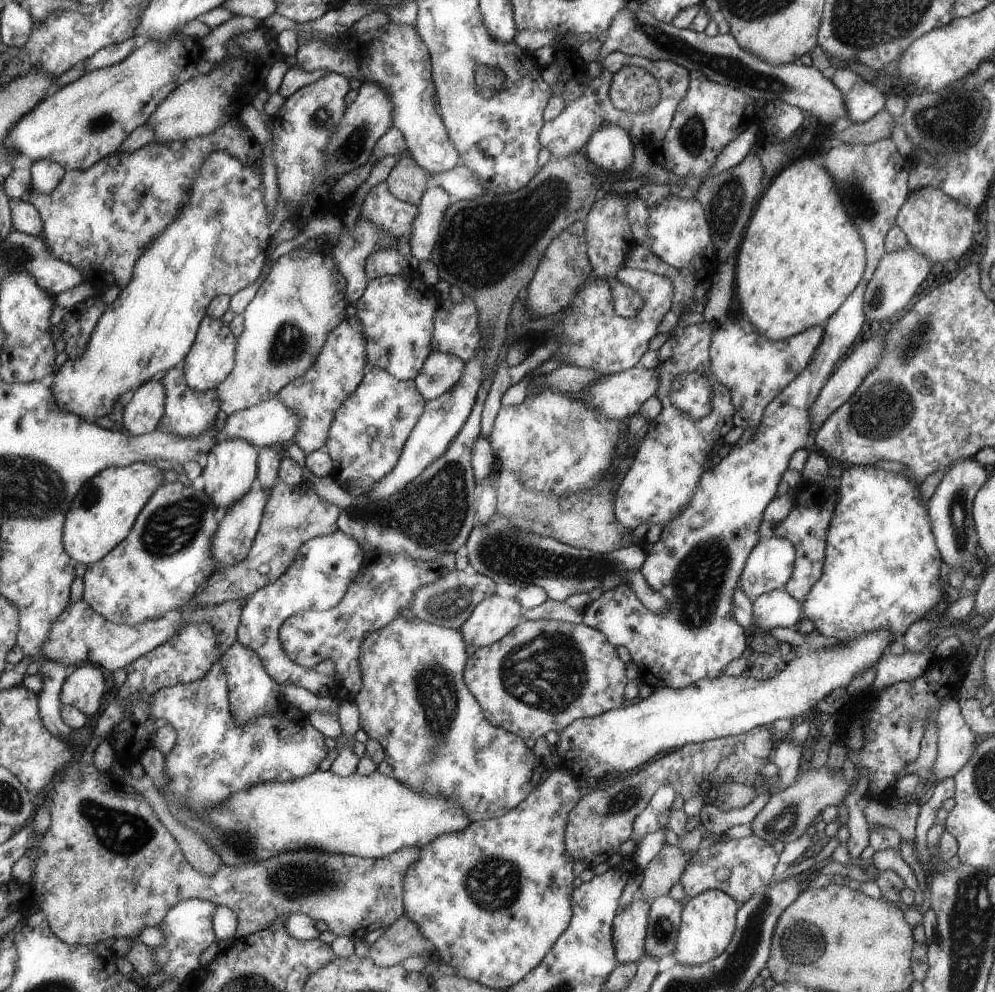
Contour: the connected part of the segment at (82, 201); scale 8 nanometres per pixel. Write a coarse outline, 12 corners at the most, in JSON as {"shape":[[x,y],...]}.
{"shape":[[235,118],[30,190],[54,258],[98,292],[182,214],[218,151],[265,169]]}

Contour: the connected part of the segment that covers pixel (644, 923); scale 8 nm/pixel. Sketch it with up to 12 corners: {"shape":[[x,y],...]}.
{"shape":[[636,898],[613,918],[618,965],[640,961],[648,902]]}

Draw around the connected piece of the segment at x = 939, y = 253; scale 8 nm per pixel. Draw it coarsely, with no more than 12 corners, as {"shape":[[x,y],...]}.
{"shape":[[927,186],[912,190],[896,224],[920,254],[958,260],[976,211]]}

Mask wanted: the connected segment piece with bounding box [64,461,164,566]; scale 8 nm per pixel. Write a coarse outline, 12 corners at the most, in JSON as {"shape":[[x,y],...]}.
{"shape":[[163,470],[92,477],[66,513],[65,551],[86,566],[128,536]]}

